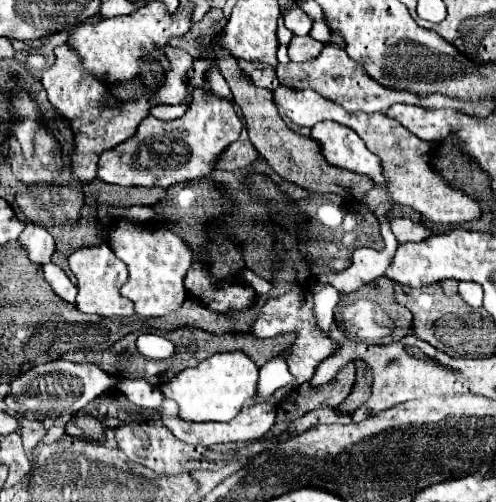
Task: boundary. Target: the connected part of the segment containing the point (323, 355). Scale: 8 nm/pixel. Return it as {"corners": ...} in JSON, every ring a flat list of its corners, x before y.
{"corners":[[290,290,286,292,284,296,278,296,278,298,270,298,268,304,264,304,264,310,260,310,260,316,256,316,256,320,252,322,252,328,250,332,256,336,256,338,264,338,264,336,276,336,276,334,282,334,282,332,296,332,298,334,298,340,288,349,286,354,287,364,289,371,294,376,294,382,288,384,286,388,280,388,276,394,274,394,274,400,280,402,282,398,294,398,298,396,298,388,304,384,304,382,310,382,318,364,322,360,326,360,328,356,332,356,336,352,336,348,340,346,336,340,332,340,328,334,324,334,318,324,316,324,316,316,312,312,312,306,314,306,314,294,306,290,304,292,296,292,296,290]]}

